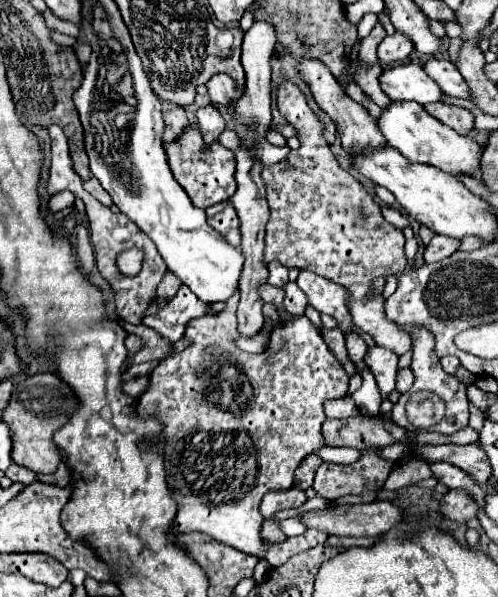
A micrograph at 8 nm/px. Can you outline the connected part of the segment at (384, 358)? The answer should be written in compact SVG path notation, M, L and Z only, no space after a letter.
M371 347L369 353L365 355L365 363L373 371L377 385L383 393L383 399L387 399L387 395L395 389L395 375L399 369L397 361L399 361L399 355L391 353L389 349L383 349L383 347Z

